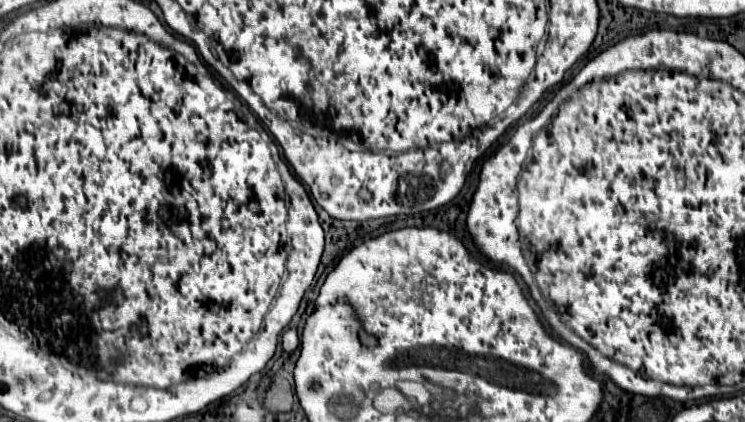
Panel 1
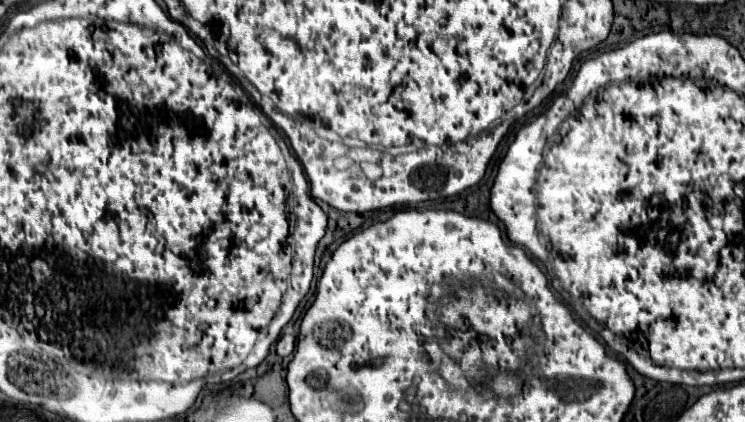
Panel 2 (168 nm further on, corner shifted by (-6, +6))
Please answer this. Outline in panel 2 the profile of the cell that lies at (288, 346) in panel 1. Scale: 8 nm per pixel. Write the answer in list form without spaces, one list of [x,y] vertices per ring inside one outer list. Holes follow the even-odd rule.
[[[284,333],[282,337],[280,337],[280,341],[278,341],[278,355],[280,357],[288,357],[288,355],[292,355],[294,353],[294,345],[296,343],[296,337],[292,335],[292,333]]]

